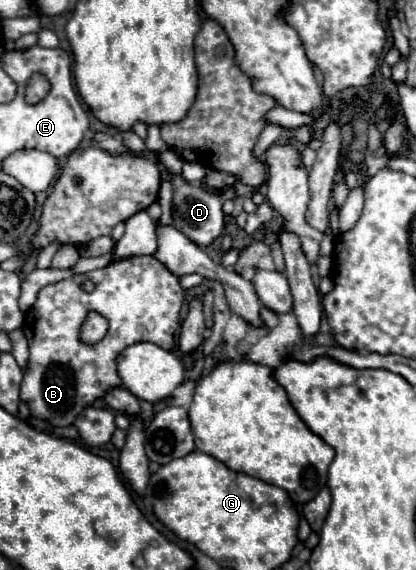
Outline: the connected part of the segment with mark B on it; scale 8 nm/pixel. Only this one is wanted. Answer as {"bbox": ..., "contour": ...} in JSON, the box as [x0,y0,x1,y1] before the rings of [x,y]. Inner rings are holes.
{"bbox":[20,256,182,426],"contour":[[[134,256],[118,262],[110,262],[102,270],[94,270],[88,274],[78,274],[68,280],[44,286],[38,292],[36,304],[26,312],[22,330],[30,344],[30,370],[24,372],[20,398],[28,404],[30,414],[42,418],[54,426],[70,426],[76,416],[90,406],[96,398],[102,398],[110,388],[122,386],[122,380],[116,372],[116,356],[126,346],[134,342],[152,342],[164,350],[172,350],[176,346],[176,332],[180,326],[180,310],[182,310],[182,288],[178,278],[170,274],[154,256]],[[90,280],[94,282],[94,290],[86,292],[82,284]],[[88,310],[96,310],[108,318],[110,328],[102,342],[88,346],[78,340],[80,324],[86,318]]]}

